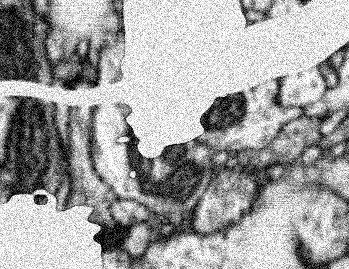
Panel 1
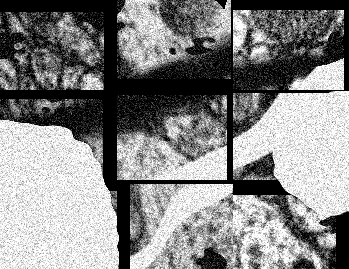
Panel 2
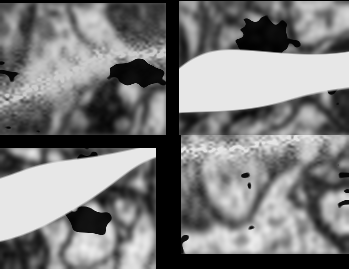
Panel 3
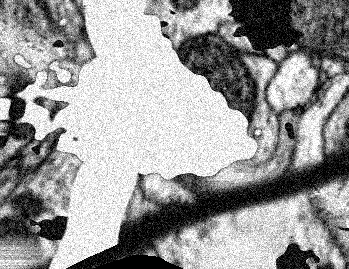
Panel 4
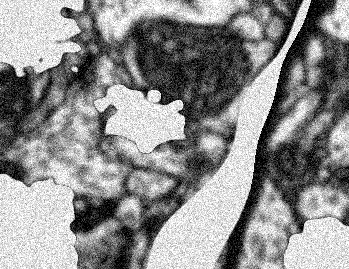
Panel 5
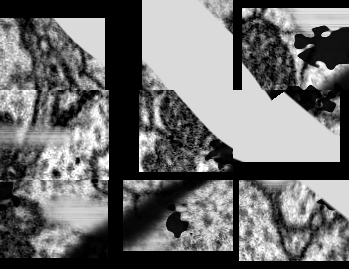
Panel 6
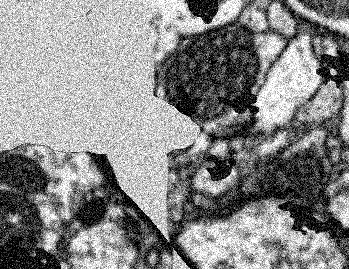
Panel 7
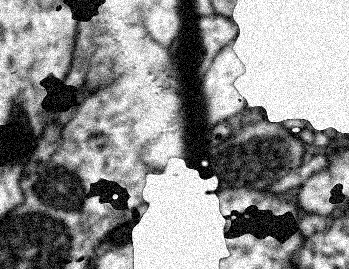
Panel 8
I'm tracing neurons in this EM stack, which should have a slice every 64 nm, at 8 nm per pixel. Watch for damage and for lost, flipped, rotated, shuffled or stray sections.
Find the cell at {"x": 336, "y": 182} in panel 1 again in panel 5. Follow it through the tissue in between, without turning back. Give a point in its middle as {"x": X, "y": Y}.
{"x": 344, "y": 133}

